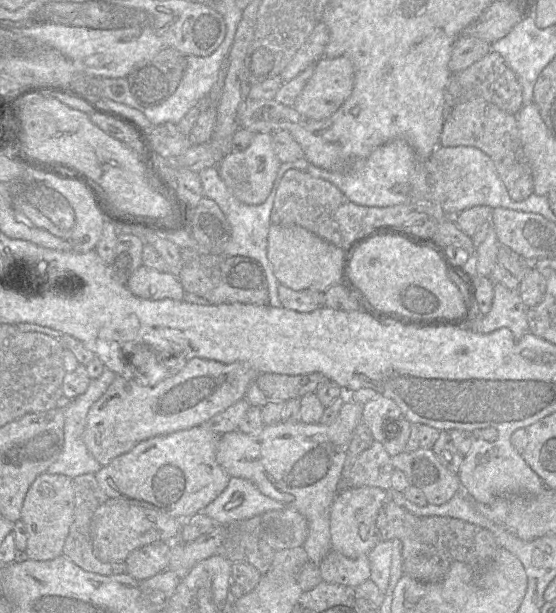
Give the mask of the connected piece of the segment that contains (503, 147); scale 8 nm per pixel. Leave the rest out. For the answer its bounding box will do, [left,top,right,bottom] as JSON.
[439,98,533,201]

